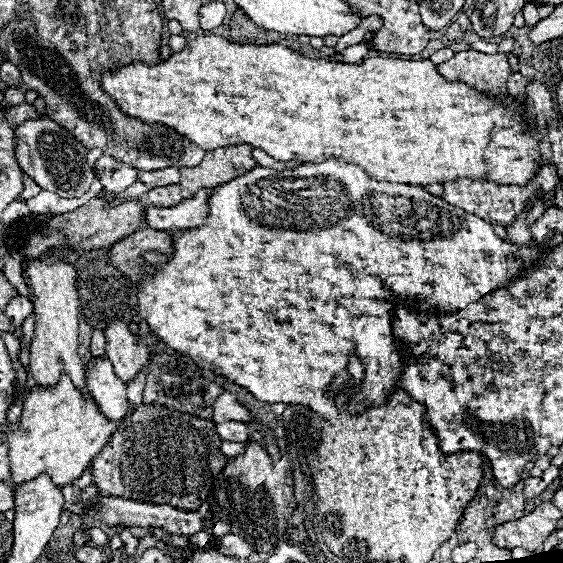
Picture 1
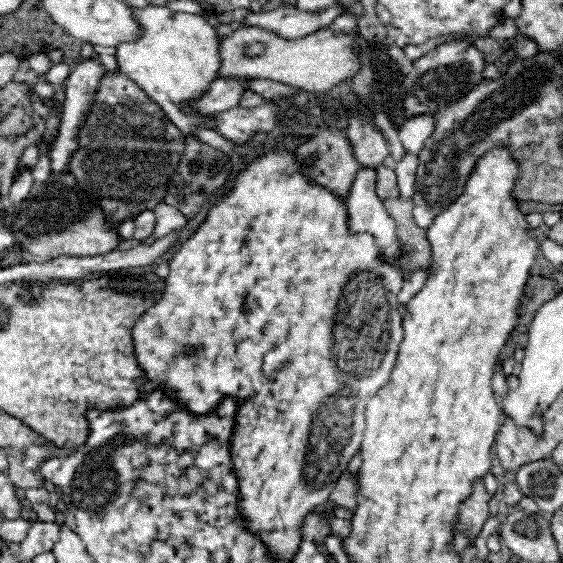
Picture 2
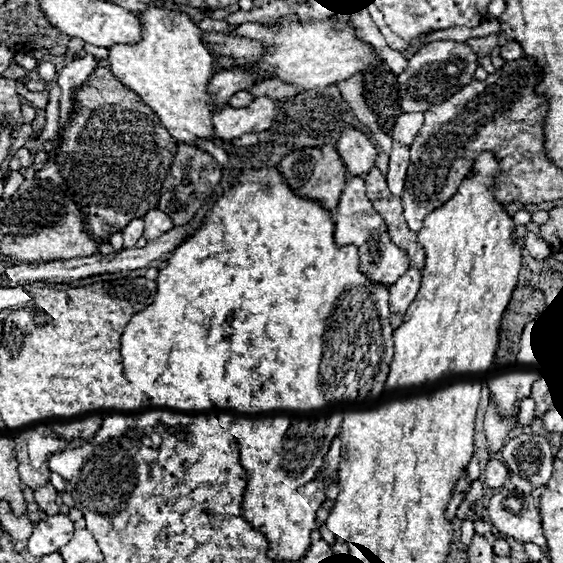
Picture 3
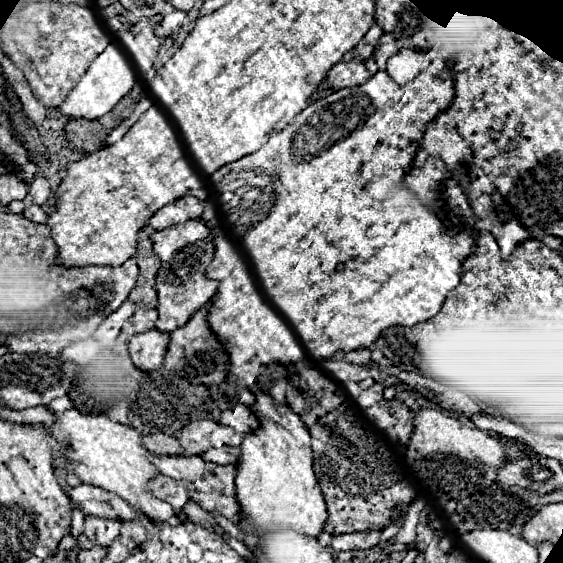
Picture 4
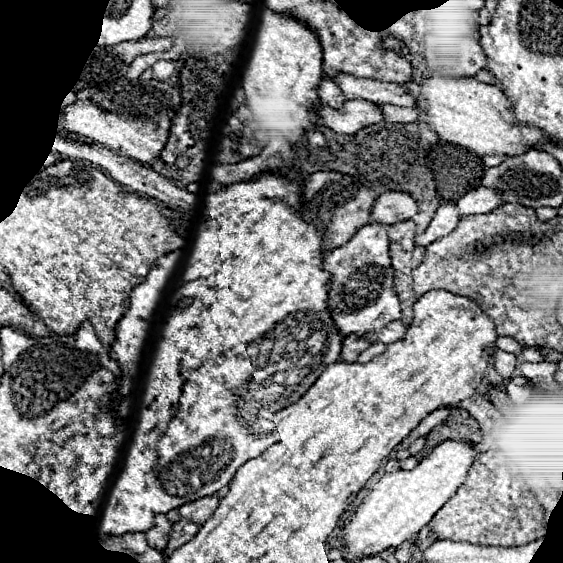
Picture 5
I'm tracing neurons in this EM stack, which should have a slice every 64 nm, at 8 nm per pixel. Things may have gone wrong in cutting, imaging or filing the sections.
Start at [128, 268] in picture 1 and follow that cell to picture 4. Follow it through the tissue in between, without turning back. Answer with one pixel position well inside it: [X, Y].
[193, 350]

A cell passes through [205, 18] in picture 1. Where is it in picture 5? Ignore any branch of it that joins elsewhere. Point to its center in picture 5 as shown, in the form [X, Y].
[505, 367]

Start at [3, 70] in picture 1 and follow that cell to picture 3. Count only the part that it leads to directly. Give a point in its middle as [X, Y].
[513, 50]

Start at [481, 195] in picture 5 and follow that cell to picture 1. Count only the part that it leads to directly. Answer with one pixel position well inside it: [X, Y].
[114, 174]

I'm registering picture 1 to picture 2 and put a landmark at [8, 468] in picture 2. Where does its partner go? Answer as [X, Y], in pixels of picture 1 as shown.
[509, 522]

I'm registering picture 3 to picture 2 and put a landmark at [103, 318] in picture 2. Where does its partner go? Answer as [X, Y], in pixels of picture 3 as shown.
[94, 323]

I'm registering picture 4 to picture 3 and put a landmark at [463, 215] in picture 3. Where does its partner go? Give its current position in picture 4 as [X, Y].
[83, 244]

